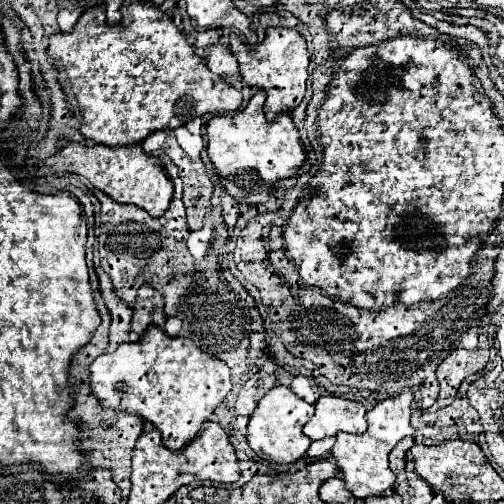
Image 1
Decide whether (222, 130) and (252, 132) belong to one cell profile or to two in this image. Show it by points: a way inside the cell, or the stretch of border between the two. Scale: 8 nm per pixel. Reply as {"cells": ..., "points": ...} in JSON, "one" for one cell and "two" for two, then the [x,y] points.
{"cells":"one","points":[[237,134]]}

